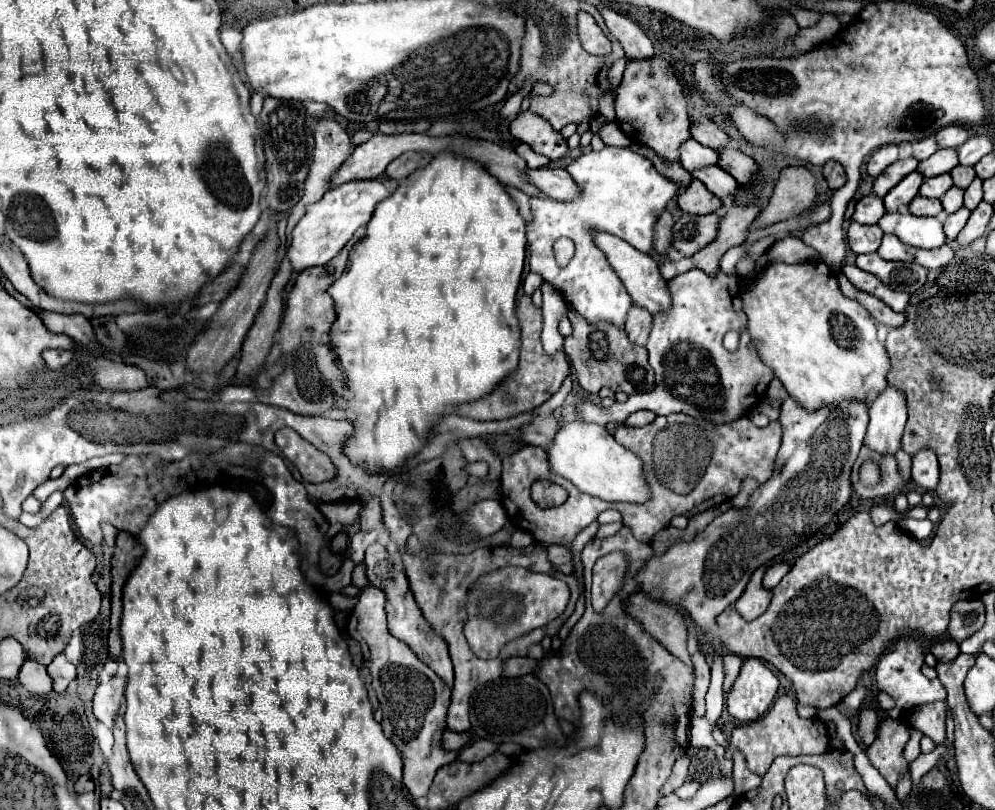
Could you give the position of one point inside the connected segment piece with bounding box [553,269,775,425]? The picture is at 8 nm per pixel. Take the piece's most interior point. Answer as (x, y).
(696, 375)

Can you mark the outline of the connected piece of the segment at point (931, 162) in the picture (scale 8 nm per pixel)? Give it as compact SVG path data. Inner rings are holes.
M937 149L929 159L921 161L917 167L917 173L921 173L925 179L949 173L953 167L957 167L957 151L955 149Z

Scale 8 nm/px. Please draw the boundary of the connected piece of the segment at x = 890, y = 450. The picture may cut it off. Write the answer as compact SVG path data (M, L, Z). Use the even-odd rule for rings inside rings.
M887 387L869 405L869 427L865 445L881 455L895 455L901 449L901 435L907 421L907 401L897 389Z

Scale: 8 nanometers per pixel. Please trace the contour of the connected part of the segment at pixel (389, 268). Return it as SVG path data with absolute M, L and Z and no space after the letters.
M437 153L427 169L413 173L393 191L391 197L377 205L371 223L367 225L367 235L351 249L345 273L327 290L334 300L337 315L330 330L330 346L337 367L345 373L345 387L353 393L353 397L345 401L345 411L355 413L353 433L347 439L347 445L343 445L343 453L353 465L363 465L365 473L371 475L387 475L397 471L395 477L399 479L403 467L427 445L427 431L435 425L435 419L443 415L445 407L477 401L489 395L499 383L505 381L509 373L517 369L521 327L515 315L515 295L522 280L525 247L525 221L507 195L505 187L495 181L481 165L475 165L475 161L459 161L457 157L447 157L447 153Z

